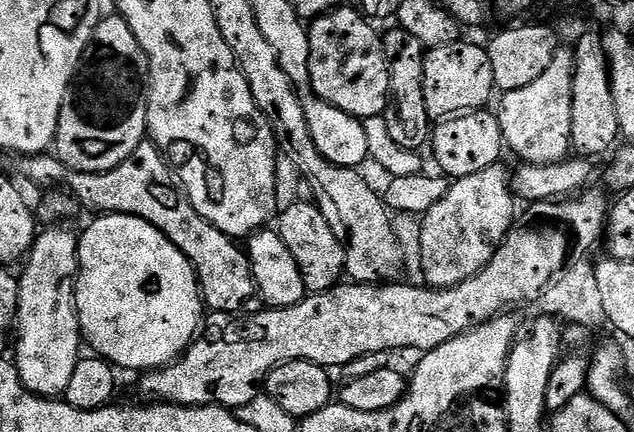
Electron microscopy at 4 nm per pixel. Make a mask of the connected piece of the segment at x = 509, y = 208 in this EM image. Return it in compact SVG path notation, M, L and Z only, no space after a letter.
M505 163L495 164L470 174L467 178L455 180L449 185L449 190L439 202L426 213L423 213L420 230L420 262L426 278L425 283L437 290L452 288L462 281L471 280L489 264L490 258L500 248L512 225L518 208L515 208L515 195L511 191L510 172Z

